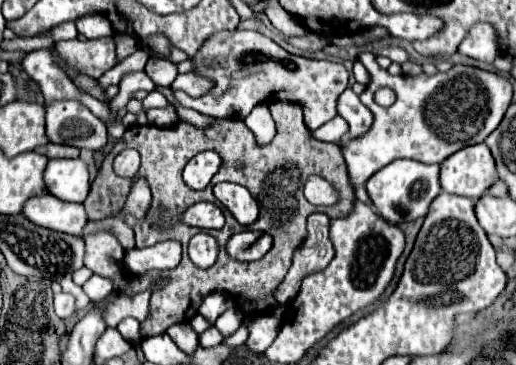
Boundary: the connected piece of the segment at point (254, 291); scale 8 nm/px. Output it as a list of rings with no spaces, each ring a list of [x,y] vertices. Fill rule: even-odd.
[[[278,100],[276,104],[272,104],[272,118],[276,122],[278,132],[276,132],[274,140],[266,146],[258,146],[256,138],[252,136],[248,126],[242,120],[232,120],[232,118],[218,118],[206,128],[196,128],[196,126],[188,124],[186,120],[178,120],[170,128],[134,124],[126,130],[122,140],[118,140],[114,144],[112,152],[104,158],[102,168],[98,170],[98,176],[92,182],[92,190],[90,190],[84,206],[90,206],[90,202],[110,202],[108,206],[124,206],[126,204],[126,194],[132,186],[132,180],[120,178],[112,170],[112,162],[124,148],[134,148],[142,156],[142,164],[140,164],[140,170],[138,170],[136,176],[148,180],[148,184],[152,188],[152,200],[154,200],[156,210],[160,206],[164,206],[168,210],[186,210],[192,204],[206,200],[206,202],[214,202],[220,210],[224,210],[224,216],[226,216],[226,224],[220,230],[200,230],[200,228],[192,228],[192,226],[174,222],[176,226],[170,232],[162,232],[162,230],[154,228],[151,222],[155,222],[155,219],[150,219],[150,215],[144,220],[138,220],[130,214],[124,216],[124,222],[136,234],[136,248],[152,246],[158,240],[178,240],[182,244],[182,262],[178,264],[178,268],[174,268],[172,272],[166,272],[166,274],[158,272],[158,276],[156,274],[154,276],[136,276],[132,280],[132,286],[130,286],[132,292],[148,290],[152,286],[152,282],[156,282],[156,280],[166,282],[162,288],[152,292],[152,298],[150,298],[152,314],[150,314],[148,322],[142,324],[142,336],[144,338],[156,334],[156,330],[160,334],[160,332],[166,332],[172,324],[192,320],[198,312],[198,306],[200,306],[202,298],[208,292],[214,292],[214,290],[236,296],[236,304],[242,304],[242,302],[250,300],[258,306],[260,312],[266,312],[268,308],[274,308],[276,302],[272,302],[270,292],[276,290],[276,286],[282,282],[282,278],[286,276],[286,272],[292,264],[292,256],[294,256],[296,248],[300,248],[300,244],[304,244],[304,240],[308,236],[306,218],[312,212],[324,212],[330,218],[338,218],[338,216],[344,218],[352,212],[356,196],[354,196],[354,188],[348,180],[348,170],[346,170],[346,164],[344,164],[340,144],[316,140],[312,136],[312,132],[308,130],[308,126],[304,124],[300,104],[292,104],[288,100]],[[204,150],[218,152],[220,158],[222,158],[222,166],[220,166],[218,174],[212,178],[210,186],[198,192],[198,190],[186,188],[186,184],[182,182],[182,170],[184,170],[184,166],[190,158],[194,158],[198,152],[204,152]],[[310,174],[318,174],[318,176],[326,178],[328,182],[332,182],[336,186],[336,190],[340,194],[340,202],[336,206],[314,206],[304,198],[304,184],[306,184]],[[218,182],[242,184],[252,192],[252,196],[258,200],[258,206],[260,206],[260,216],[252,226],[238,224],[236,218],[230,214],[230,210],[216,200],[216,196],[212,192],[212,186],[218,184]],[[246,230],[266,232],[274,238],[268,254],[264,258],[256,260],[256,262],[240,262],[240,260],[234,260],[226,252],[226,242],[230,240],[230,236],[234,236],[238,232],[246,232]],[[198,232],[212,234],[220,244],[218,260],[214,262],[212,268],[206,268],[206,270],[194,266],[194,262],[188,256],[188,240]]]

